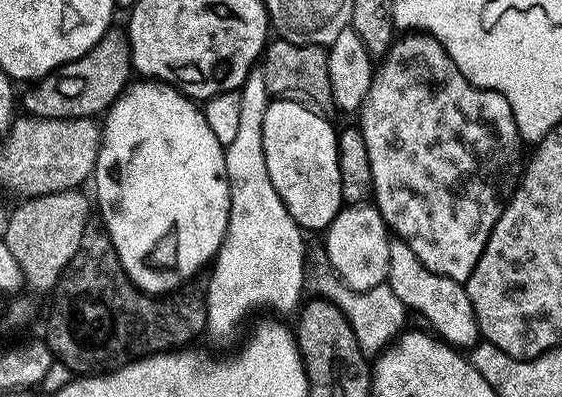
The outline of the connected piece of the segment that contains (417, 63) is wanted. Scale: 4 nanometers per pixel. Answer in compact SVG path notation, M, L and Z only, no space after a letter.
M413 32L402 38L405 38L402 42L394 41L392 43L393 51L386 56L385 63L382 66L380 63L379 69L374 73L371 92L367 92L367 100L361 105L359 111L359 119L361 118L359 129L363 140L367 140L367 156L371 156L373 198L383 220L389 225L390 231L400 241L405 242L407 248L411 248L411 252L415 252L415 256L419 256L419 260L427 269L435 272L435 276L443 276L447 280L465 284L475 272L475 268L495 232L495 224L499 224L510 198L513 197L513 191L517 189L519 179L522 177L521 133L515 124L515 112L511 112L511 104L507 104L507 100L503 96L499 96L499 92L480 90L471 85L467 76L463 76L463 72L459 72L455 60L451 60L451 56L443 48L443 44L438 38L428 32Z

